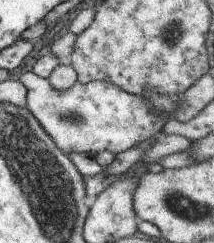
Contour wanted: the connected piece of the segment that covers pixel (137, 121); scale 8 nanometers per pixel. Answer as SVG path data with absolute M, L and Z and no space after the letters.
M33 72L22 74L19 81L26 89L26 108L32 113L32 116L35 116L35 119L54 141L54 144L65 154L68 154L70 150L75 150L75 152L95 158L99 152L110 150L118 155L137 146L145 139L157 135L169 120L168 117L164 116L164 113L161 115L153 113L141 94L127 93L124 89L110 83L96 81L82 84L76 81L69 90L58 92L50 86L48 79L44 79L40 74Z

